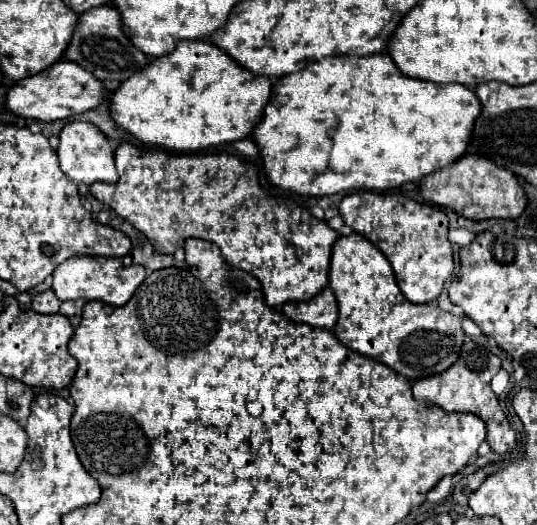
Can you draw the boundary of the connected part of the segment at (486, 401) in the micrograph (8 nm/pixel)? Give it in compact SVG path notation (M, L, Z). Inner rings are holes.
M465 341L459 353L459 361L445 369L443 373L437 373L433 377L417 379L411 383L413 387L413 397L419 401L429 401L445 411L469 411L481 417L487 425L487 443L495 453L507 453L515 447L515 431L509 425L509 419L505 417L497 395L491 391L491 379L497 375L501 369L501 359L493 355L487 347L477 345L475 341Z

